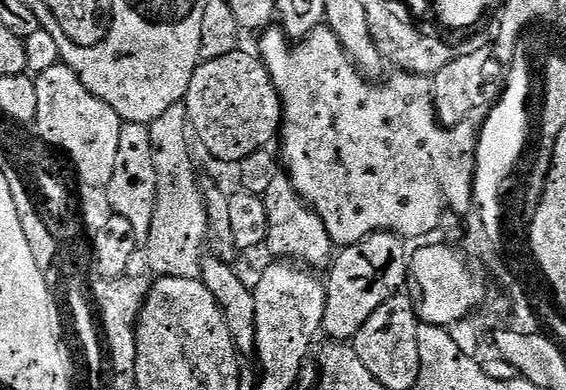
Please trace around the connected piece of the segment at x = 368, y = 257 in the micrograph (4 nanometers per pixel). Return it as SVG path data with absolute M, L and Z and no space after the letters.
M384 232L382 234L371 234L363 242L358 242L355 246L348 246L338 251L329 270L331 279L328 277L325 282L327 303L323 317L322 333L324 335L328 334L331 340L339 344L350 343L359 334L359 329L373 316L373 312L377 312L377 308L381 308L381 304L385 304L389 299L396 297L402 291L399 289L406 282L408 285L409 275L413 270L413 254L410 249L407 251L407 246L408 243L399 235Z

